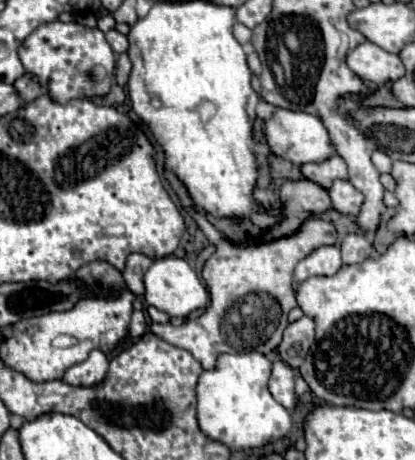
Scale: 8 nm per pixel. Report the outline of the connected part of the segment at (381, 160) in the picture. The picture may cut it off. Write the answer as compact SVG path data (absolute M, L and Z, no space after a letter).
M374 151L372 153L372 163L376 165L376 169L380 173L390 173L392 171L392 159L386 153L382 153L382 151Z

